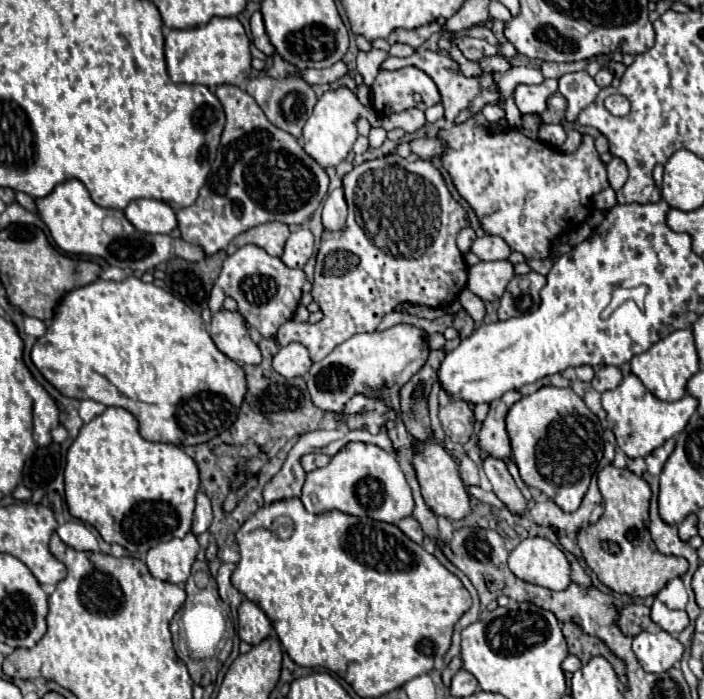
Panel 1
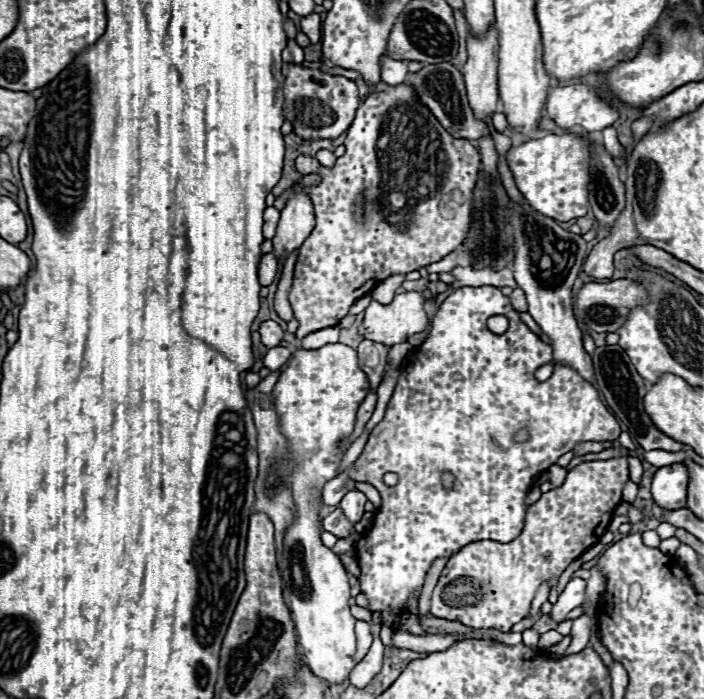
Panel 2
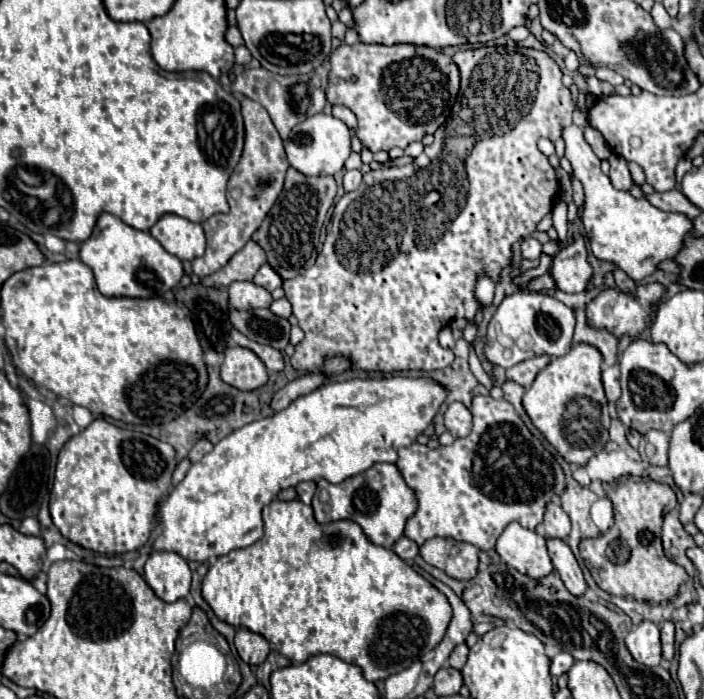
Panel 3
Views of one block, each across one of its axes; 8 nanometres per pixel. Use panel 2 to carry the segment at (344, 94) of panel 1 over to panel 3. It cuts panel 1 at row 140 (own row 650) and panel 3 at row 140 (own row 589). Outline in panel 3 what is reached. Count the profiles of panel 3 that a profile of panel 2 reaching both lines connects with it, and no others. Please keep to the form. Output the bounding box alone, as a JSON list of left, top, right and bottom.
[284,114,350,176]

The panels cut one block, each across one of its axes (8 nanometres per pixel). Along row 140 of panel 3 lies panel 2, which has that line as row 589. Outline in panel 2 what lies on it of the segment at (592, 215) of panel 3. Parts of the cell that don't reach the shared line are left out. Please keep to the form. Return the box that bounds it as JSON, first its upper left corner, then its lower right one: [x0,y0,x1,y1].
[550,578,588,622]

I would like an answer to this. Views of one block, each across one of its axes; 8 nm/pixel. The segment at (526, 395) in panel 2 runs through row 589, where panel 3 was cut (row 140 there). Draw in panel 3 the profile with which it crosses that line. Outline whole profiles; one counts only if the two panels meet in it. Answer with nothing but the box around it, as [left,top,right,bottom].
[326,44,460,154]

